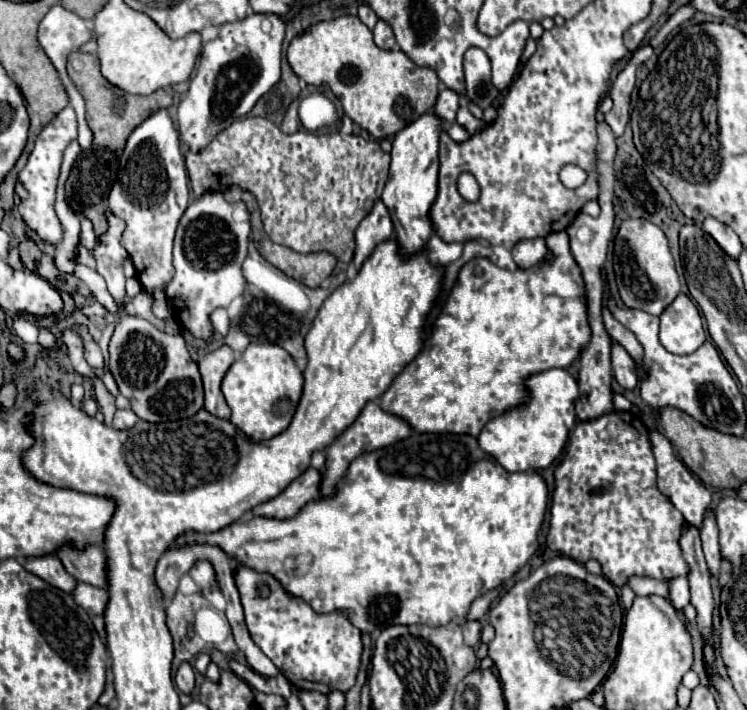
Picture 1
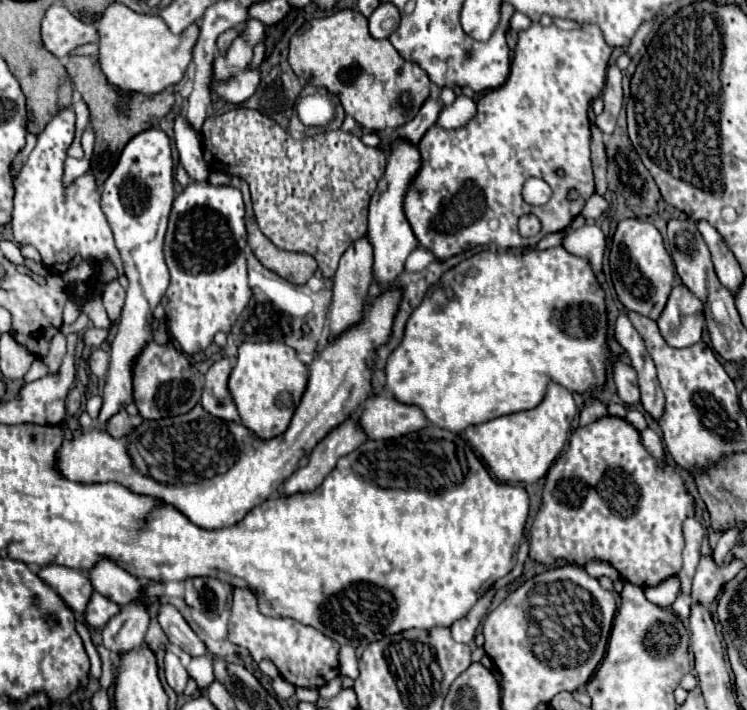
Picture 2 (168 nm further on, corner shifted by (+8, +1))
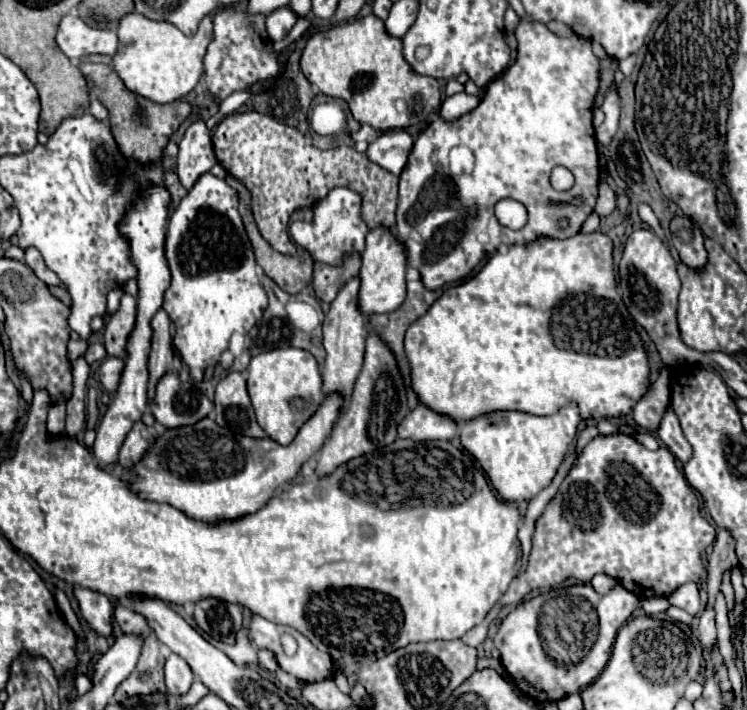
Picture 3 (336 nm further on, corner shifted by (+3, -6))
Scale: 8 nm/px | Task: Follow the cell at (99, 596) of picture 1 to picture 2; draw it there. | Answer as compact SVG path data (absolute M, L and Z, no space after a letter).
M93 592L87 606L85 606L85 622L93 628L103 628L109 618L113 618L119 612L119 606L115 602L111 602L109 598Z

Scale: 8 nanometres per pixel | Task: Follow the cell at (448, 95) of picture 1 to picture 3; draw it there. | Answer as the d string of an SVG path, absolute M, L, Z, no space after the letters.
M386 131L368 145L366 155L372 163L378 163L386 171L400 175L408 161L414 139L416 135L410 135L406 131Z

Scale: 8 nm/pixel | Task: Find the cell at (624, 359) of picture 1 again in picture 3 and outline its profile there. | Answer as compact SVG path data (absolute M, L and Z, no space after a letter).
M662 373L654 383L652 389L634 405L634 421L644 431L658 431L658 419L662 419L662 411L670 405L670 377Z

